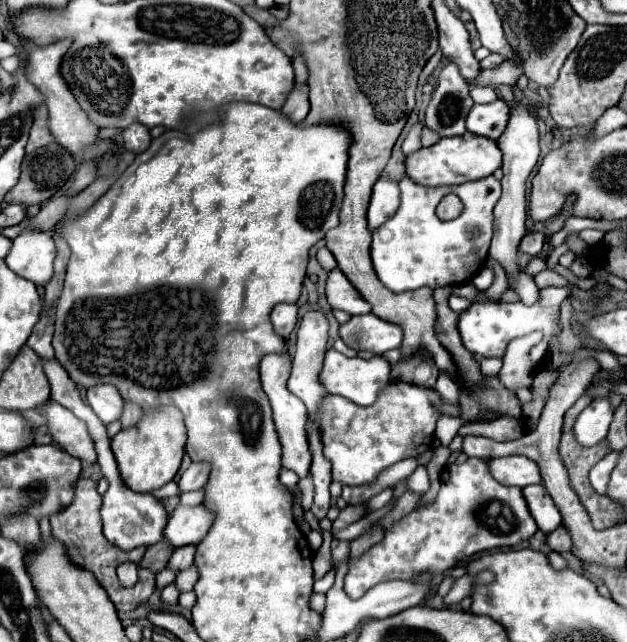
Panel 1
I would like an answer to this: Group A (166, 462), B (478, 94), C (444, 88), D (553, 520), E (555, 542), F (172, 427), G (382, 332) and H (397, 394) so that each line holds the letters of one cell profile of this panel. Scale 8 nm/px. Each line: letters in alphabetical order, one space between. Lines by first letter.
A F
B
C
D
E
G
H

